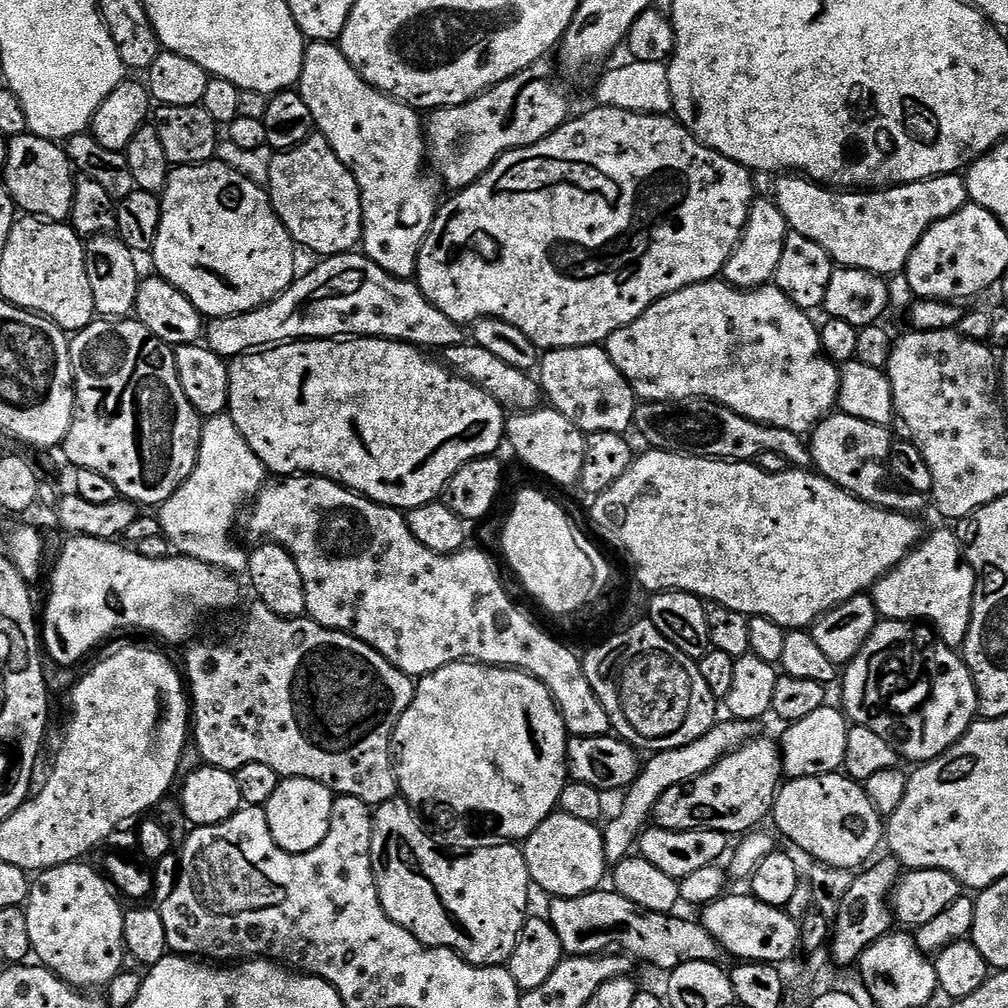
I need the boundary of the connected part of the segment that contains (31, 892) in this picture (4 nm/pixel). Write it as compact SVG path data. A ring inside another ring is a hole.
M73 862L70 864L60 864L57 868L46 868L31 881L28 889L28 903L26 905L28 914L26 926L30 926L32 952L34 953L34 956L37 956L37 958L40 959L37 961L39 961L43 967L49 968L58 979L66 981L67 984L72 985L73 988L96 990L92 988L98 987L99 984L100 987L106 986L125 967L124 960L126 961L126 949L124 946L124 935L122 934L122 922L124 921L125 909L123 907L120 908L119 902L115 900L117 897L114 895L113 885L109 883L101 873L100 877L90 865L84 863L88 862Z

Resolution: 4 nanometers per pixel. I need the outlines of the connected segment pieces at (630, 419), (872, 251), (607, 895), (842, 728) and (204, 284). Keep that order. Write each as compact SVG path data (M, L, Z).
M591 344L590 346L578 346L577 348L554 348L545 351L538 360L538 379L547 403L555 408L574 426L578 426L581 432L591 434L593 432L619 432L627 433L633 427L638 397L632 390L632 385L614 366L614 362L608 356L603 347Z
M784 174L777 180L780 181L776 184L774 199L788 220L791 231L802 234L802 238L810 238L810 242L818 242L818 246L822 246L822 250L826 250L839 267L861 268L885 278L891 278L895 272L896 275L903 273L914 246L918 246L922 234L926 234L935 220L950 218L950 214L969 203L968 187L960 174L935 176L883 190L833 190L800 174Z
M615 890L604 891L551 901L546 918L554 926L558 938L562 938L562 946L569 957L598 956L609 950L623 950L627 955L633 958L641 956L663 970L677 968L686 962L715 964L721 959L720 944L704 929L703 923L683 920L680 914L642 910Z
M831 706L819 708L814 710L814 714L791 721L785 727L788 729L785 730L784 737L779 737L778 745L783 775L788 780L807 776L831 776L843 769L850 721L839 707L836 708Z
M213 158L205 164L182 164L169 171L160 196L160 225L150 259L156 263L158 275L190 298L201 316L237 316L281 296L297 279L296 252L298 245L272 209L267 191L238 170Z

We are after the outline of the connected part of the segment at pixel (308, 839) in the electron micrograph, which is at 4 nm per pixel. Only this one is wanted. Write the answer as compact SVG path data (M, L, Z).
M297 776L281 779L278 790L274 790L270 802L263 805L270 834L277 846L294 854L317 848L330 830L333 799L334 793L331 790L313 780Z

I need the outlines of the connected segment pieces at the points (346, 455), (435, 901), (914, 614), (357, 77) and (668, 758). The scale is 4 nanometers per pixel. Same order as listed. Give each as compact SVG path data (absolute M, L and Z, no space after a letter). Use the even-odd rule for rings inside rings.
M378 336L294 340L286 344L269 346L263 350L237 356L229 363L230 394L226 412L238 426L242 438L250 442L250 450L254 450L254 454L258 454L258 458L264 463L265 469L277 477L283 478L295 474L322 476L388 508L407 510L426 506L441 499L444 487L448 485L450 478L454 478L456 471L466 466L466 462L499 453L500 444L502 448L506 440L505 409L501 408L498 402L494 402L494 398L486 394L486 390L456 375L439 359L428 360L428 356L429 353L417 345L405 344L403 340L381 340Z
M403 798L387 800L375 805L374 808L372 818L372 873L376 876L376 889L386 914L394 922L398 922L398 926L410 930L410 934L414 934L414 938L418 938L418 942L422 942L427 948L449 948L450 951L457 952L460 956L463 956L466 962L479 964L481 968L495 968L507 965L510 954L518 942L518 934L522 930L525 919L530 912L530 909L528 909L528 888L530 889L528 867L526 866L526 858L523 851L515 843L509 842L502 846L486 846L486 850L474 850L467 854L444 855L444 853L434 848L428 837L425 825L407 800Z
M940 528L923 537L912 553L873 584L870 589L876 611L886 620L929 620L940 631L939 639L947 648L963 645L976 593L976 571L964 559L959 535L948 528Z
M312 42L305 47L298 91L302 102L306 102L306 106L310 106L310 114L312 115L315 131L326 138L326 142L332 147L334 154L354 174L354 178L358 182L360 201L362 202L362 230L364 231L362 237L363 255L371 258L378 266L382 266L382 270L386 270L386 274L396 276L399 280L411 281L416 274L416 259L420 253L420 248L428 237L432 220L436 217L438 211L437 201L432 201L431 194L424 192L424 176L420 173L423 168L426 168L426 124L422 119L421 113L411 103L405 102L403 99L387 92L381 92L379 88L375 88L372 84L365 82L362 74L358 74L358 70L354 70L354 66L350 66L346 54L342 54L340 47L332 42Z
M731 718L721 719L709 732L702 734L694 742L686 746L678 746L674 750L658 752L647 757L646 763L641 767L633 784L629 784L623 793L624 805L620 813L609 822L604 833L604 858L609 865L615 866L619 860L626 859L637 847L640 834L649 823L650 817L655 810L655 804L662 794L672 786L686 783L698 778L706 771L710 771L725 755L742 747L754 736L753 721L734 720Z

